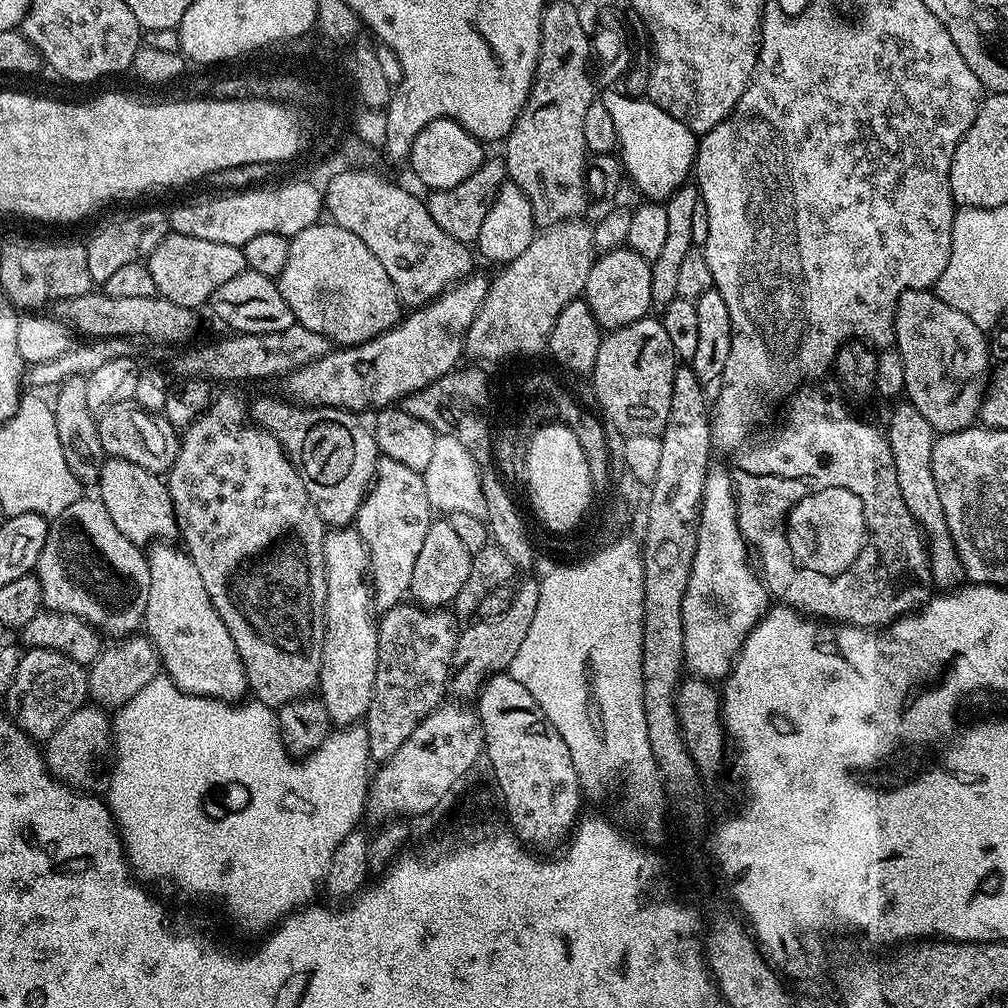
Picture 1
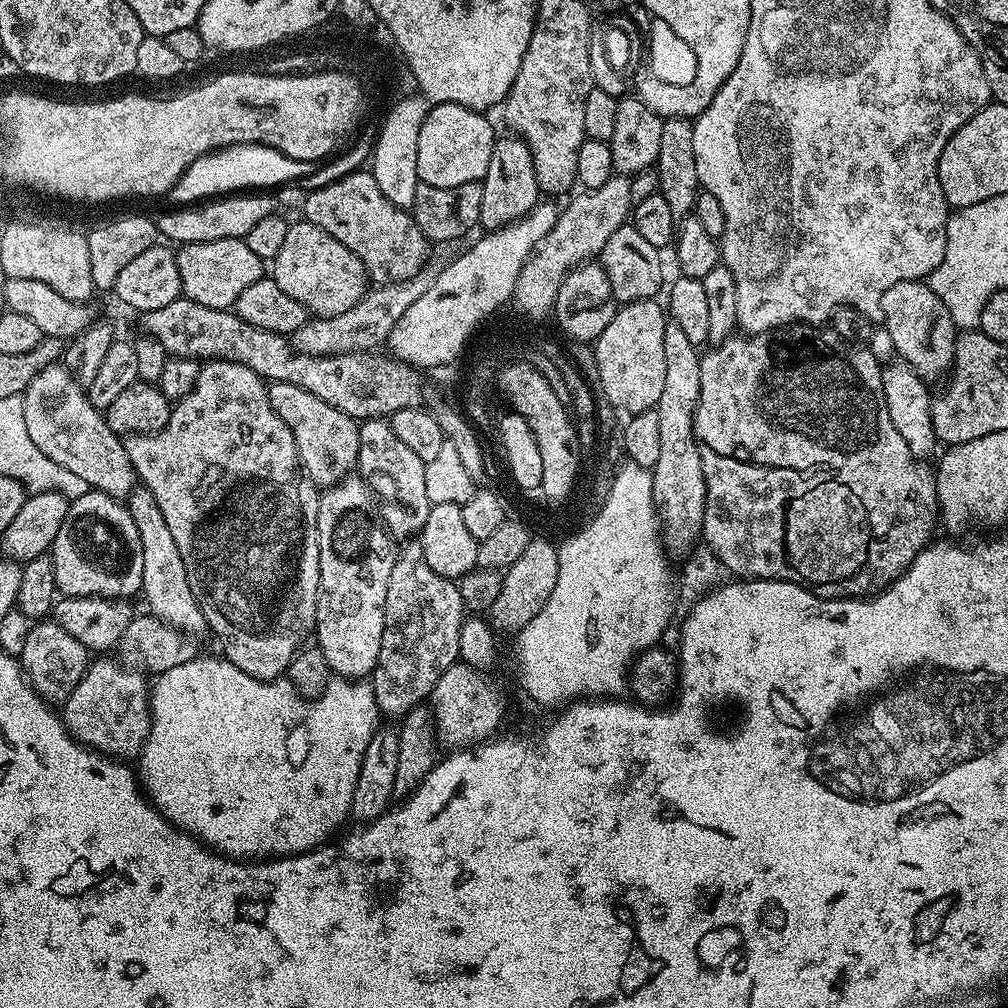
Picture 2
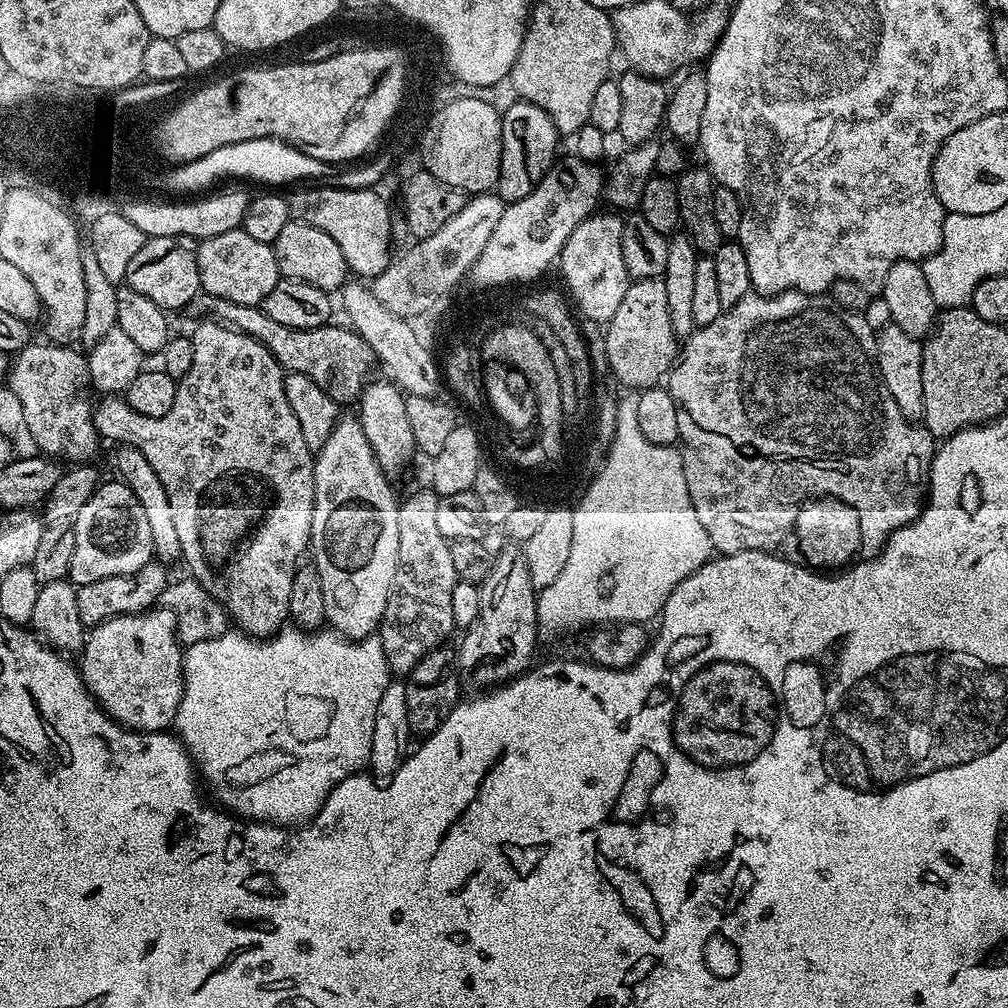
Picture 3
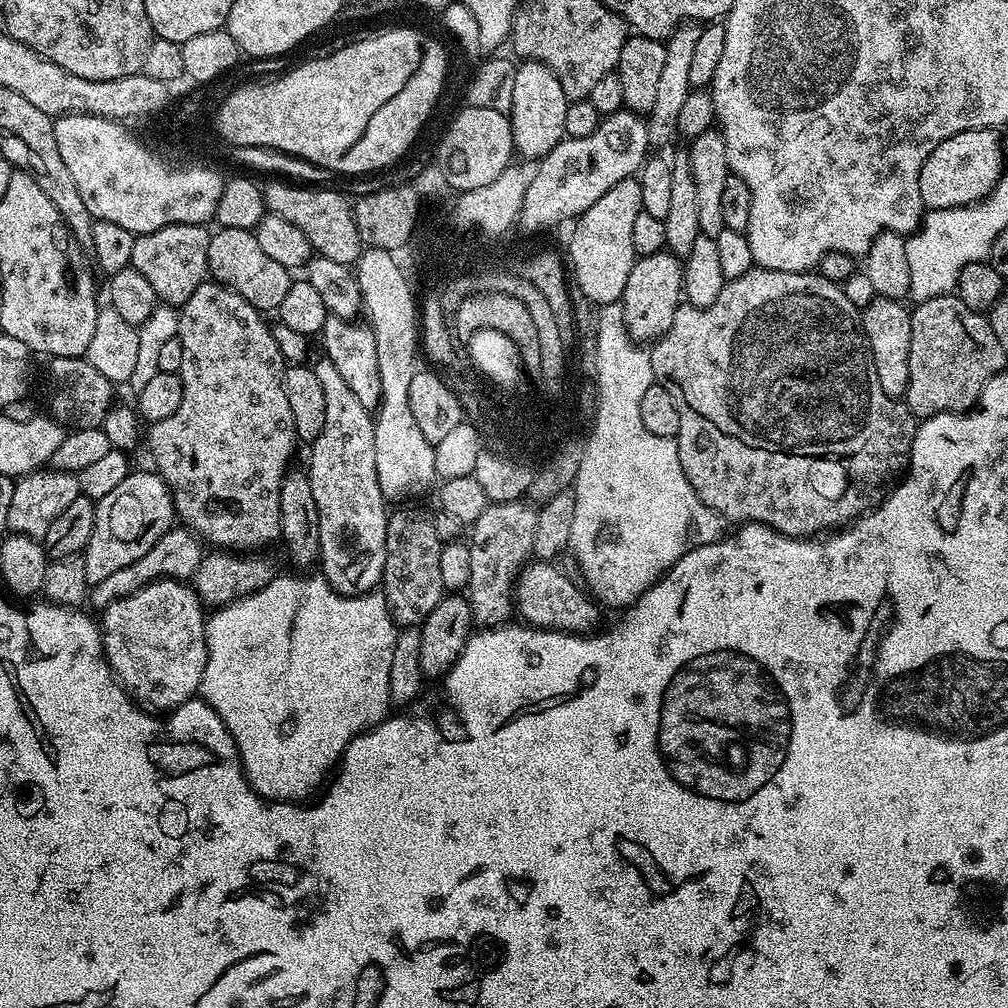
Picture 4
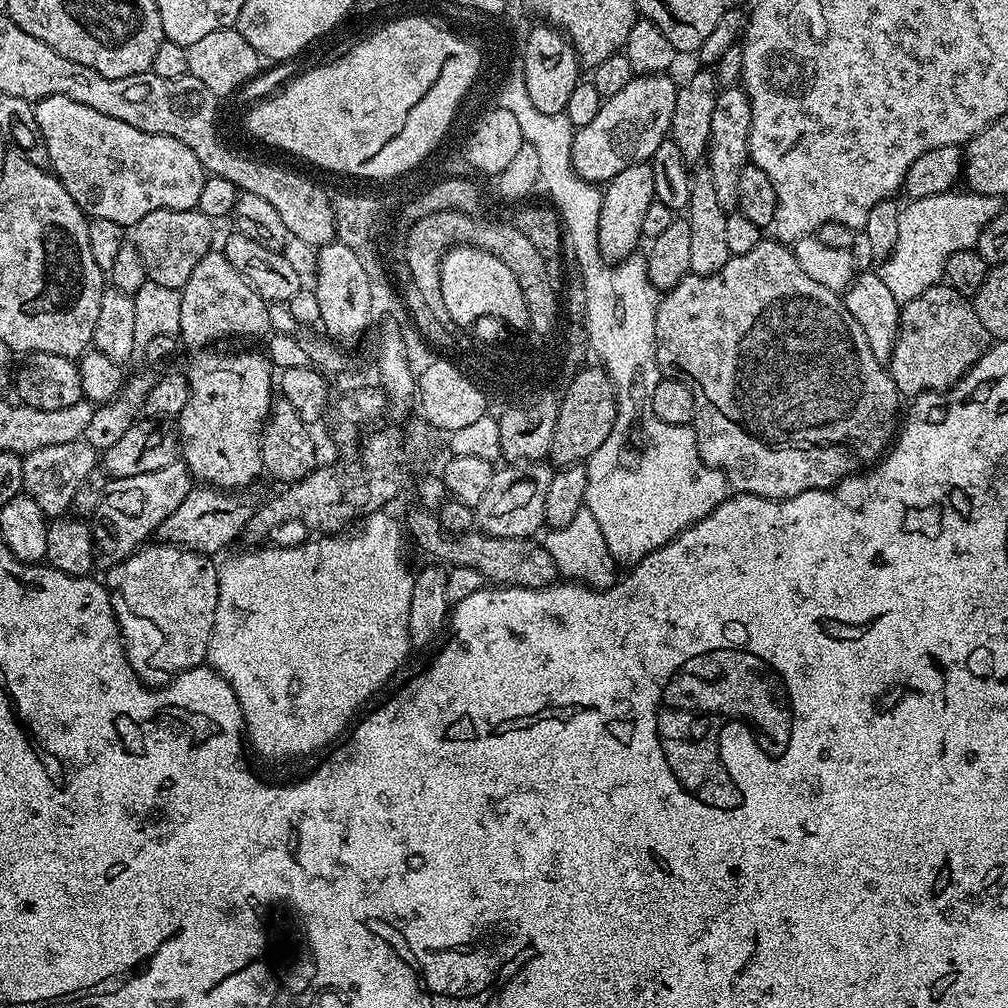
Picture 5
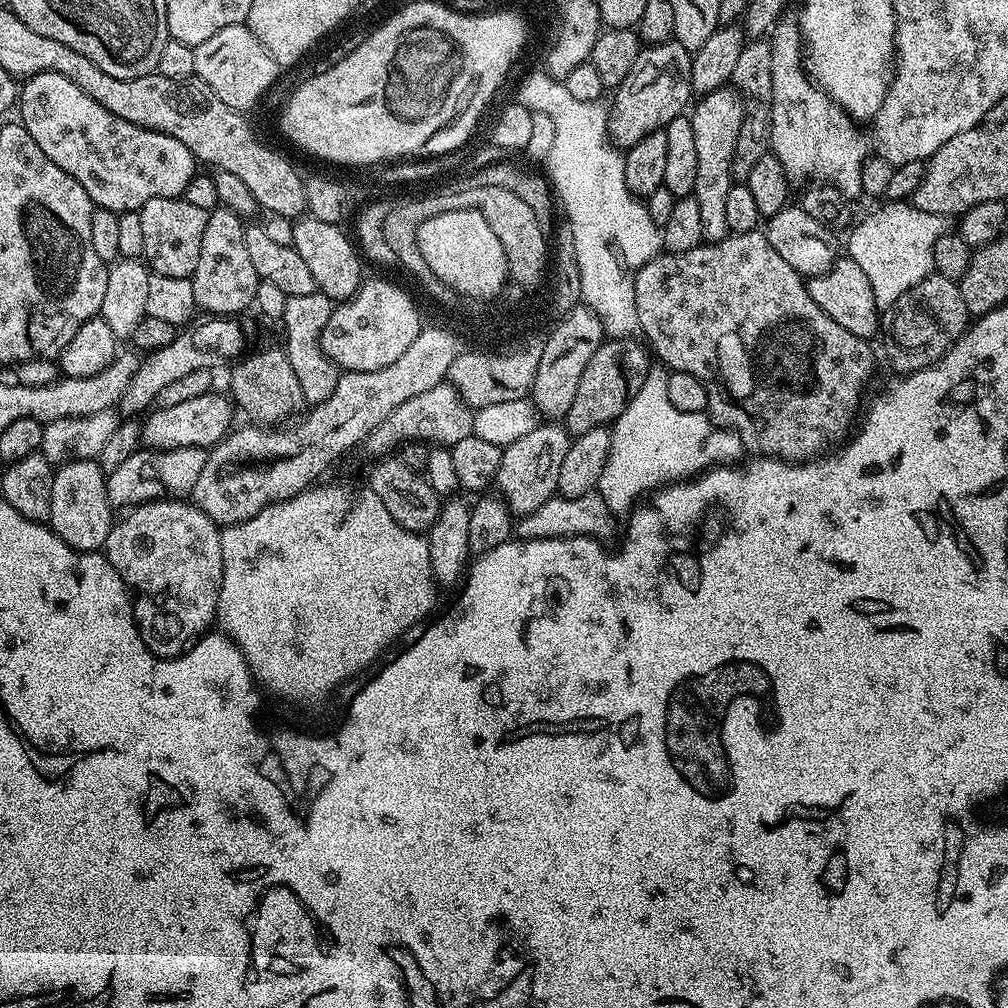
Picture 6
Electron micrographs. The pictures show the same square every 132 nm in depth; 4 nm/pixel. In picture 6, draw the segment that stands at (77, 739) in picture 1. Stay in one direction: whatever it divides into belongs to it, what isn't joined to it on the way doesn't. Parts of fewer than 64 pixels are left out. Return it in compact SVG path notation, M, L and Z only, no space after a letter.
M184 498L151 500L121 516L102 551L125 585L134 590L136 624L146 646L162 660L182 656L216 620L222 582L221 529Z

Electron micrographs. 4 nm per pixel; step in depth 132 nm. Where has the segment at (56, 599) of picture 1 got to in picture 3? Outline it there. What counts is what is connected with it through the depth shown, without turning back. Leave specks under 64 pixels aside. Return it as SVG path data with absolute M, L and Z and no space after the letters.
M119 479L101 483L96 492L78 510L76 519L71 521L74 530L74 558L70 562L67 579L79 586L86 582L98 582L98 578L114 578L118 574L134 574L134 570L142 570L142 566L153 563L152 539L150 538L150 522L146 522L146 514L142 511L142 502L134 498L134 494Z

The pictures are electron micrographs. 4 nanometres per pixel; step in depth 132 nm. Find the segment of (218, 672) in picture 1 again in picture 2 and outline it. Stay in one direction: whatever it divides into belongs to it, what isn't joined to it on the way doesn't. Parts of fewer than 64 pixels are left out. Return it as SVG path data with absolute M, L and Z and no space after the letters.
M137 486L126 498L126 503L134 518L134 526L138 526L138 538L142 542L140 592L148 603L147 611L163 624L179 628L185 634L205 631L204 615L186 578L186 562L182 562L182 554L178 554L178 545L166 527L166 518L162 518L162 510L158 510L158 502L154 502L154 494L150 494L148 488Z

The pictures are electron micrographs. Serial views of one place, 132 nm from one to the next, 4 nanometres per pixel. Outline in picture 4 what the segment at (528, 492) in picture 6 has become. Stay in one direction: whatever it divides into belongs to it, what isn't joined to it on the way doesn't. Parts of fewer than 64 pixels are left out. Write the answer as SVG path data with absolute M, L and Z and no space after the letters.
M523 499L489 503L486 510L470 526L466 543L470 550L470 578L467 591L470 593L472 614L480 626L503 624L514 612L514 589L516 577L532 556L534 526L537 509Z

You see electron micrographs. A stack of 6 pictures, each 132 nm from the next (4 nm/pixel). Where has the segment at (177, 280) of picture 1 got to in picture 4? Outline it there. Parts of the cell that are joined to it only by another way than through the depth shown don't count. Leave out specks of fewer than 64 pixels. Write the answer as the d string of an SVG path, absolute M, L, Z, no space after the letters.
M220 228L211 233L208 271L215 283L224 284L230 290L242 294L250 306L259 308L264 314L275 313L279 309L294 279L293 273L284 268L282 262L274 262L274 258L269 258L262 246L258 246L255 231L233 228Z

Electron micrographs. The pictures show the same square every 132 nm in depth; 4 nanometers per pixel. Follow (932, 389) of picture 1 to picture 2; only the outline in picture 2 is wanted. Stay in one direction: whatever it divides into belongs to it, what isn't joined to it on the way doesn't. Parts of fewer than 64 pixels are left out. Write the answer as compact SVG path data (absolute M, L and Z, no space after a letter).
M907 280L898 282L898 286L890 286L890 290L882 294L880 308L884 312L882 327L890 330L890 338L894 338L896 356L914 366L926 382L933 382L940 375L941 379L952 367L958 335L954 318L950 318L950 310L942 306L942 298L938 298L927 283Z

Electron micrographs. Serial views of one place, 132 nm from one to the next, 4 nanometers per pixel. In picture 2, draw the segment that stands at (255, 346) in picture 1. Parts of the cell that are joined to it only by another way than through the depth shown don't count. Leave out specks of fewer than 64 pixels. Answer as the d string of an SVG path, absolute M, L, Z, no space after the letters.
M421 270L417 276L409 280L398 280L391 284L373 287L364 293L357 304L350 306L346 314L309 318L306 323L298 326L296 331L291 333L293 349L311 356L333 356L379 349L394 330L398 318L402 318L402 314L406 314L406 310L410 310L410 306L414 306L414 302L418 302L422 294L426 294L433 279L431 271L428 273L428 270Z

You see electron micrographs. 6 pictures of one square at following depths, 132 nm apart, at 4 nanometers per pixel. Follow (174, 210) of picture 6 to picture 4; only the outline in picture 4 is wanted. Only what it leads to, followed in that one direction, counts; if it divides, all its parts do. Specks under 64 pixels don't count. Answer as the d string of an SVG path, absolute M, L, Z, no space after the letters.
M171 224L162 230L154 230L136 236L134 254L132 255L131 268L138 270L154 286L157 301L165 305L183 306L198 290L198 286L205 283L208 271L208 251L210 250L210 232L203 224Z

